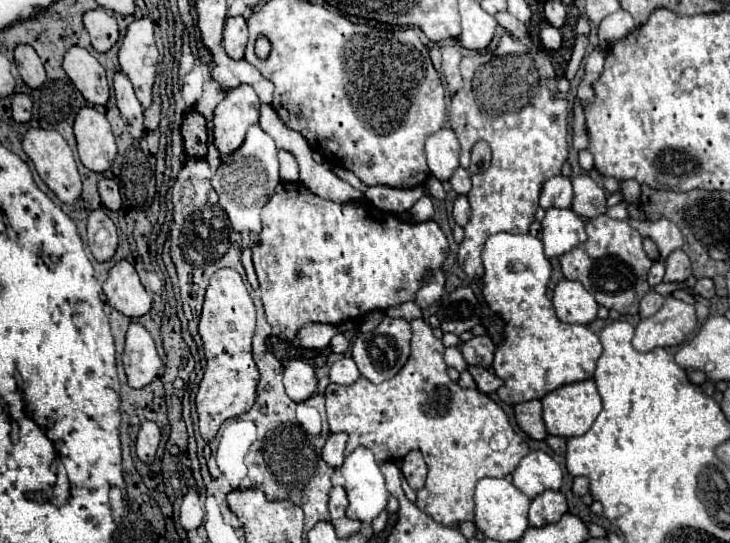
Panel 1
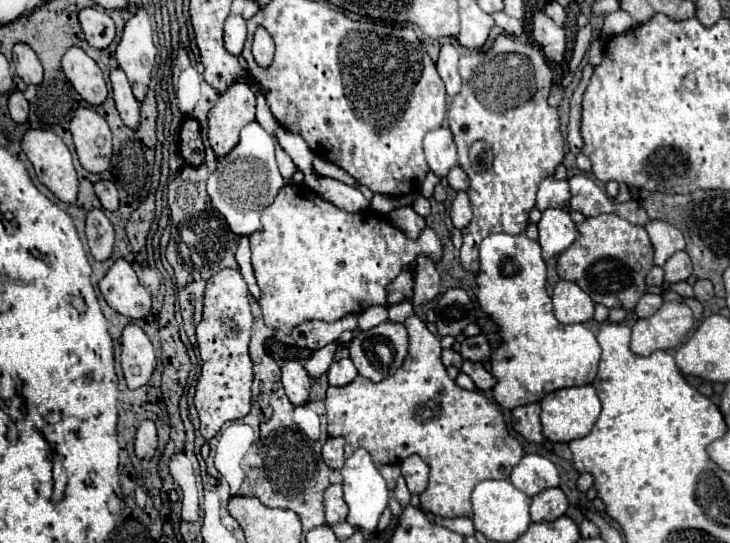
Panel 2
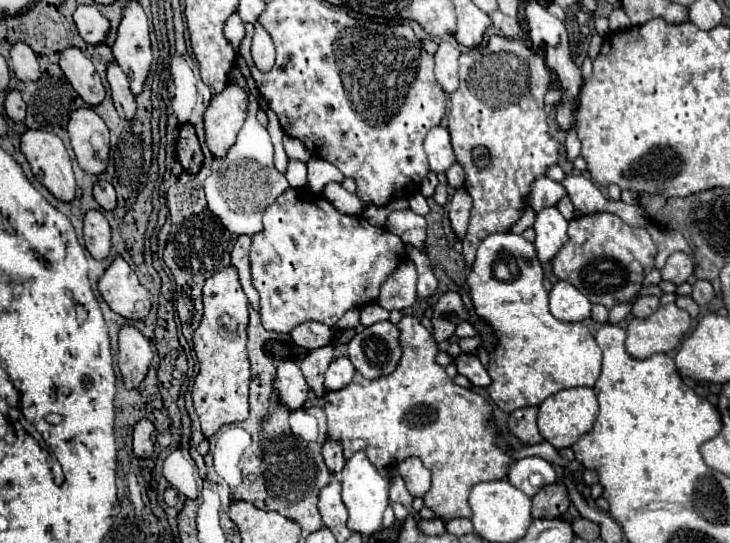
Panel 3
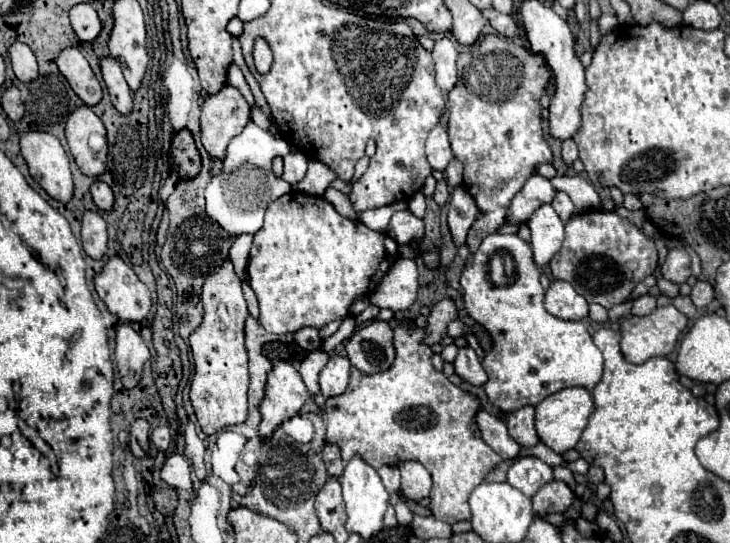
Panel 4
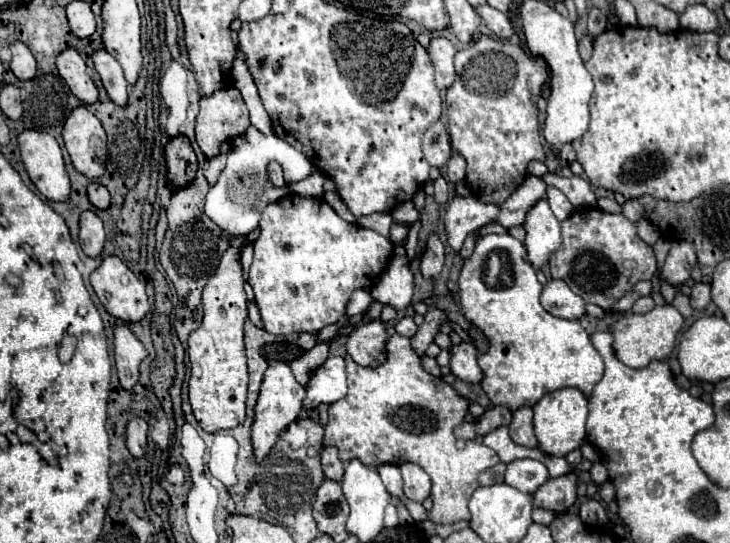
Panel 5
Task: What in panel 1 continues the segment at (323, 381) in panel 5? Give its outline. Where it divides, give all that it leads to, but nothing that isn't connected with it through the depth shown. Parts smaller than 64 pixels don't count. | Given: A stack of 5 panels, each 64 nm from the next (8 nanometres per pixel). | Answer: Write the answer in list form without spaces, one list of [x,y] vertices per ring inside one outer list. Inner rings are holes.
[[[344,356],[342,360],[338,360],[332,368],[330,368],[330,380],[334,384],[342,384],[342,386],[348,386],[352,384],[356,378],[360,376],[354,360],[350,356]]]

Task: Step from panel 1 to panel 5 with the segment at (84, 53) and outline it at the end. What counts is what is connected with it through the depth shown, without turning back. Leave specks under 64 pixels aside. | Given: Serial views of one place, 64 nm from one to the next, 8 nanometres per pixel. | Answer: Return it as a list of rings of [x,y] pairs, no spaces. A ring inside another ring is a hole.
[[[64,50],[56,60],[58,72],[68,84],[70,92],[84,104],[94,104],[98,100],[98,90],[92,82],[92,78],[86,72],[86,62],[76,50]]]

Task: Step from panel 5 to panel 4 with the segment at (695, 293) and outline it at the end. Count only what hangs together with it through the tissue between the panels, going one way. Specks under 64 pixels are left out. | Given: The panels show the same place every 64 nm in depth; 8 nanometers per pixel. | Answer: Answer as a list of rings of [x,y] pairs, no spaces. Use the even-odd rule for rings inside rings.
[[[698,280],[698,282],[692,286],[692,294],[690,294],[690,298],[692,298],[692,302],[694,302],[696,308],[708,306],[708,304],[712,302],[712,298],[714,298],[714,290],[712,290],[712,286],[710,286],[708,282]]]

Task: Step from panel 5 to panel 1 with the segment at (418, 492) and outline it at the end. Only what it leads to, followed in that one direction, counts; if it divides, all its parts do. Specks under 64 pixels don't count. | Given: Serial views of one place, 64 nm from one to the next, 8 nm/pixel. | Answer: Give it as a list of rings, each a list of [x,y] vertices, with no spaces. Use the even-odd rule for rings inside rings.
[[[410,452],[404,460],[402,460],[402,474],[406,478],[406,482],[410,484],[412,490],[420,490],[424,488],[426,482],[426,474],[428,474],[428,466],[422,458],[420,452]]]

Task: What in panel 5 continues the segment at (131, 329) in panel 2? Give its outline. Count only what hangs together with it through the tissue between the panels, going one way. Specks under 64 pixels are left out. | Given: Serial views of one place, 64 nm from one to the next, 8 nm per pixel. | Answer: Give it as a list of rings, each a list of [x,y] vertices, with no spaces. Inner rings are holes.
[[[126,326],[114,330],[114,360],[124,390],[130,390],[138,382],[138,366],[146,356],[146,348]]]

